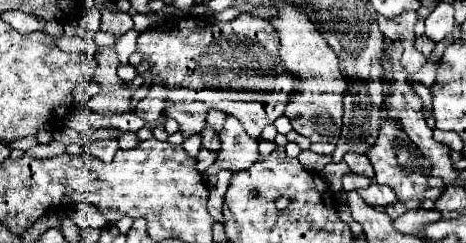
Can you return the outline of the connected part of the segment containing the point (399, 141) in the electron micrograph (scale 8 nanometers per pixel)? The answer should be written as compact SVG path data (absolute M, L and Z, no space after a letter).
M381 106L381 124L377 130L375 144L367 146L367 158L375 168L377 184L387 184L395 190L399 200L425 200L425 198L439 198L441 190L445 188L441 180L429 176L429 162L419 154L417 146L409 140L407 132L387 114L387 108Z

